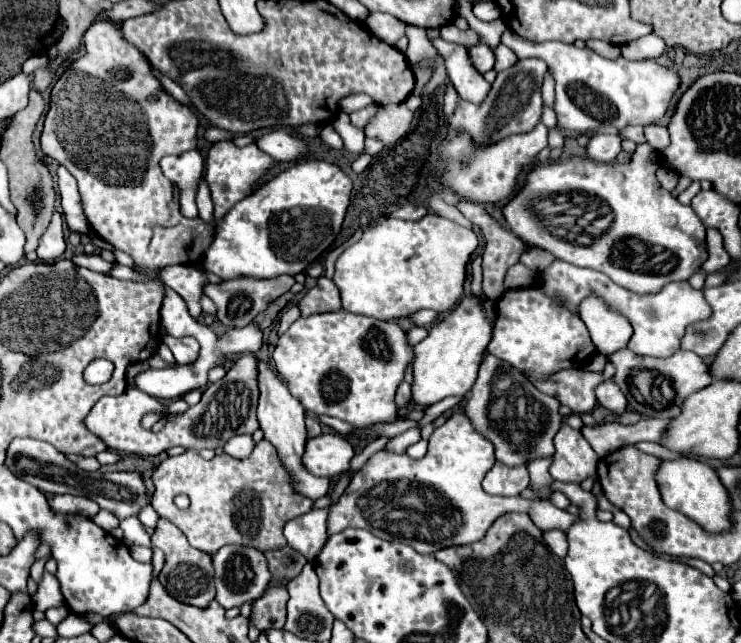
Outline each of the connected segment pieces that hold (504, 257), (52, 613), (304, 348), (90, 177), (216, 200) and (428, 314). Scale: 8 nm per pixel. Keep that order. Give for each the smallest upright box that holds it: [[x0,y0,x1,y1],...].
[[457,200,527,302],[45,606,69,624],[273,310,413,428],[41,20,215,270],[205,141,275,222],[411,310,439,326]]

